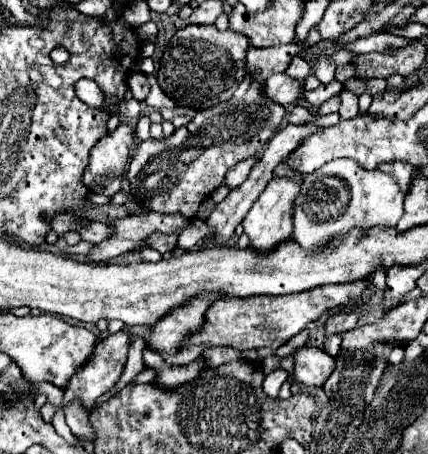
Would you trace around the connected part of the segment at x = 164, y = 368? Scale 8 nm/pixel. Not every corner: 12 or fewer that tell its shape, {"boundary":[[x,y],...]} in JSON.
{"boundary":[[144,349],[144,365],[156,369],[154,383],[174,389],[196,379],[202,361],[172,367],[158,353]]}

